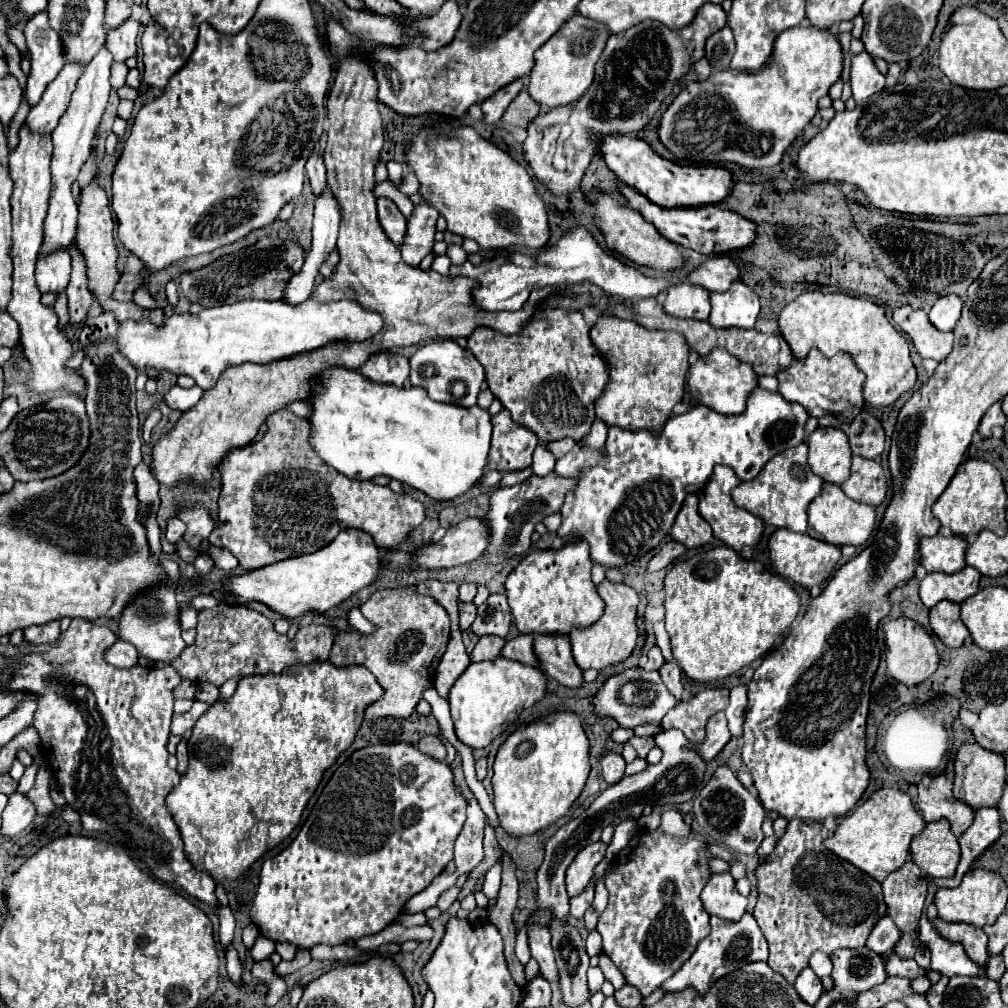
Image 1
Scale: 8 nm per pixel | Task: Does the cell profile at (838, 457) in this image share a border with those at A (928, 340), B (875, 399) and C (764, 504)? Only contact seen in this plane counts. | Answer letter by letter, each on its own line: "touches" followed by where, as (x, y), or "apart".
A: apart
B: apart
C: touches (809, 464)

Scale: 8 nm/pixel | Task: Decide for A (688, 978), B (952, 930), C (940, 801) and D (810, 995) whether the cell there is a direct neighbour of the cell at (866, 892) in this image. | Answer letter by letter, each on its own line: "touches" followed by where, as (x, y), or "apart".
A: touches (763, 935)
B: apart
C: apart
D: touches (799, 973)

